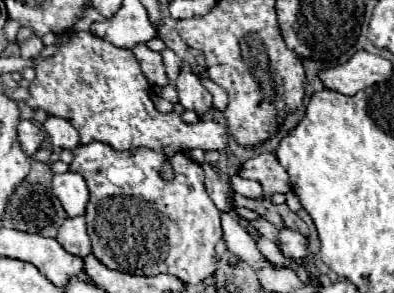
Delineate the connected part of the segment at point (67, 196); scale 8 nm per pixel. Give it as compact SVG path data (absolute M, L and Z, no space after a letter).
M65 172L65 174L55 174L51 182L51 190L63 204L65 212L69 216L83 216L85 206L89 200L87 184L85 178L77 172Z

